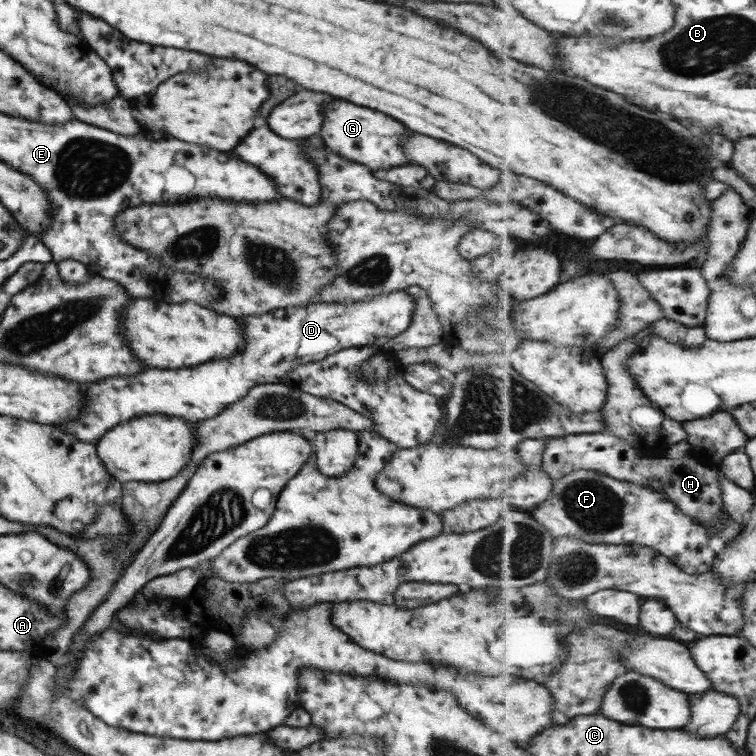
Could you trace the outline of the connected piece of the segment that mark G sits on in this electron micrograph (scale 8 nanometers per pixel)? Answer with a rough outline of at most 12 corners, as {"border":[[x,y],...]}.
{"border":[[331,100],[319,136],[371,172],[407,164],[403,124]]}

